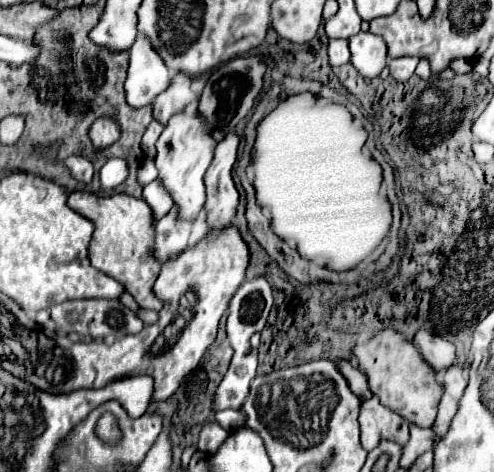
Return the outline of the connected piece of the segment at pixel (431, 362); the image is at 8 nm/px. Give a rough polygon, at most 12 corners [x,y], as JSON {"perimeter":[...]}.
{"perimeter":[[425,329],[411,343],[431,369],[449,369],[455,345]]}

